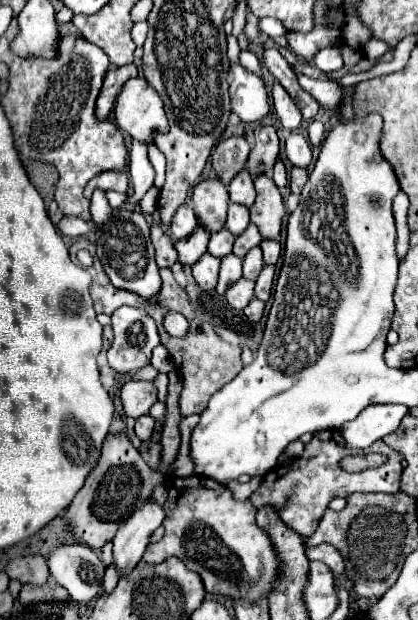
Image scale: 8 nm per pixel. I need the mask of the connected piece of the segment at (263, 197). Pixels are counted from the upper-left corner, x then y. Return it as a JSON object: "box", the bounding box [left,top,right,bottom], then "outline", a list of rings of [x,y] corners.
{"box":[251,174,285,240],"outline":[[[261,174],[255,178],[255,190],[257,190],[257,200],[251,206],[251,222],[259,228],[263,238],[277,240],[281,234],[281,220],[285,214],[283,198],[275,182]]]}

